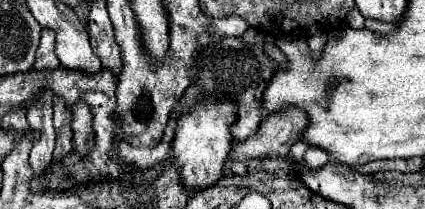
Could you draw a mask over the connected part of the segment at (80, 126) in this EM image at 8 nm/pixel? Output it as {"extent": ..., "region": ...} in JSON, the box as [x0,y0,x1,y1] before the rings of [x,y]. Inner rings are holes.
{"extent":[72,103,92,147],"region":[[[76,103],[72,129],[74,129],[74,143],[80,143],[80,147],[84,147],[84,143],[88,143],[88,131],[92,131],[92,115],[88,107],[84,107],[84,103]]]}

